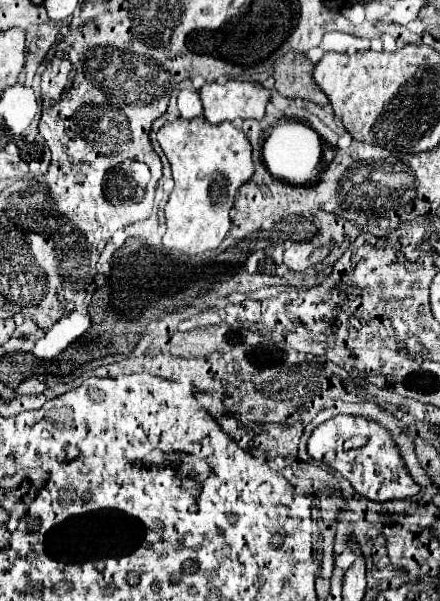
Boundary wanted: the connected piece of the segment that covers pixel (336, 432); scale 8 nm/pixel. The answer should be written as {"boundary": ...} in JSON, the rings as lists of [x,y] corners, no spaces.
{"boundary":[[[335,415],[313,429],[307,441],[307,451],[337,469],[351,481],[359,495],[371,501],[385,503],[389,499],[405,499],[419,493],[419,485],[411,479],[391,433],[373,419],[361,415]]]}

